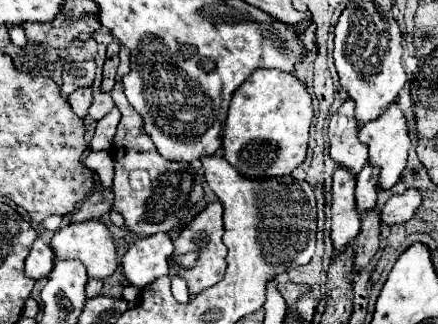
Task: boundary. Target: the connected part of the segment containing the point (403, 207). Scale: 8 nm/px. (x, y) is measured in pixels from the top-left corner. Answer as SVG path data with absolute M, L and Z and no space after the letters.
M409 187L405 189L401 195L393 195L383 211L381 211L381 221L385 223L403 223L409 221L413 217L413 213L417 213L417 207L421 207L421 191L417 187Z

